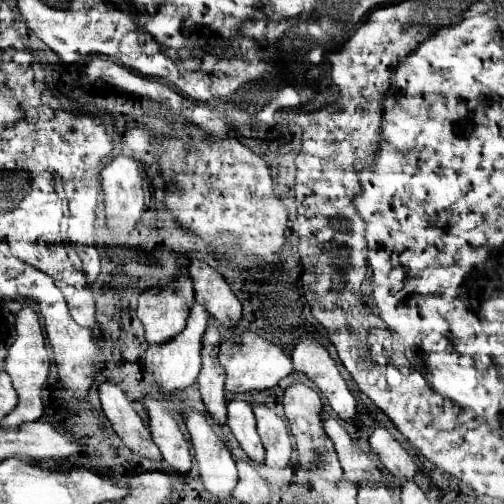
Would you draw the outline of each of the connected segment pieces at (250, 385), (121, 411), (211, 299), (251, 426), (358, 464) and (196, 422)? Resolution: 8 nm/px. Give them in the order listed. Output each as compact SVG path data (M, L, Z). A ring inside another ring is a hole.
M245 331L239 337L233 337L233 341L223 343L219 349L219 361L227 373L225 389L231 393L259 393L271 389L293 371L291 359L283 349L259 337L255 331Z
M103 383L99 387L99 397L105 417L111 421L115 433L121 437L125 447L145 459L161 461L161 453L151 439L149 427L145 427L141 417L133 411L125 393L113 383Z
M197 261L189 267L189 275L193 277L195 299L203 301L205 309L219 323L223 323L225 327L233 327L241 321L241 303L219 271L209 267L207 263Z
M229 401L227 403L227 425L235 439L239 441L241 449L247 453L249 459L263 463L265 461L265 449L255 429L255 415L251 411L251 405L245 401Z
M327 411L321 413L325 433L335 443L335 451L339 457L339 463L343 467L345 479L353 485L359 485L363 481L381 481L381 469L379 459L375 455L367 455L359 449L359 445L349 437L341 421L331 417Z
M185 407L183 413L185 413L185 419L187 419L187 429L189 429L191 443L193 443L193 449L195 449L195 459L197 459L197 465L199 465L199 477L201 477L201 481L205 485L205 491L211 493L219 501L231 499L233 489L237 485L237 467L235 467L235 461L233 461L229 449L215 435L215 431L209 425L205 415L201 415L201 413L197 413L197 411L189 409L189 407Z

